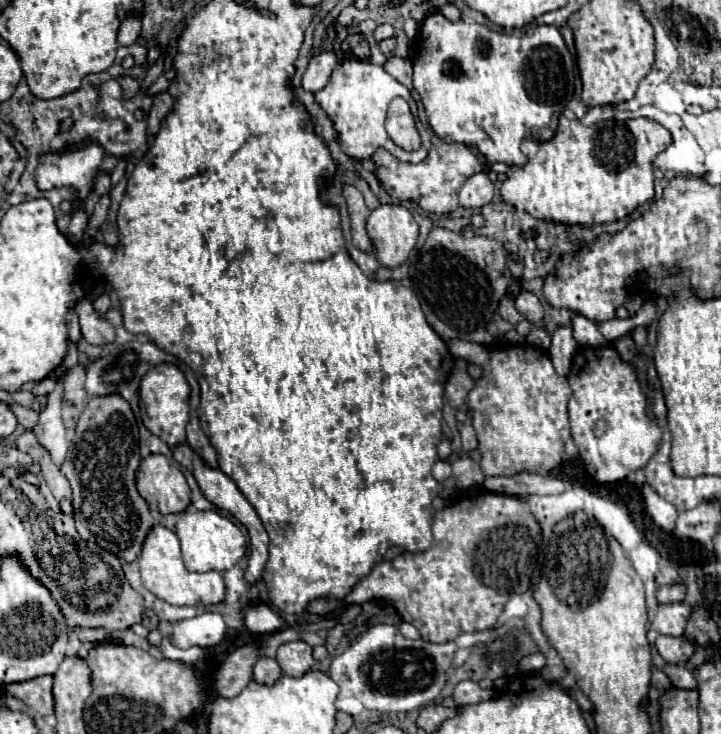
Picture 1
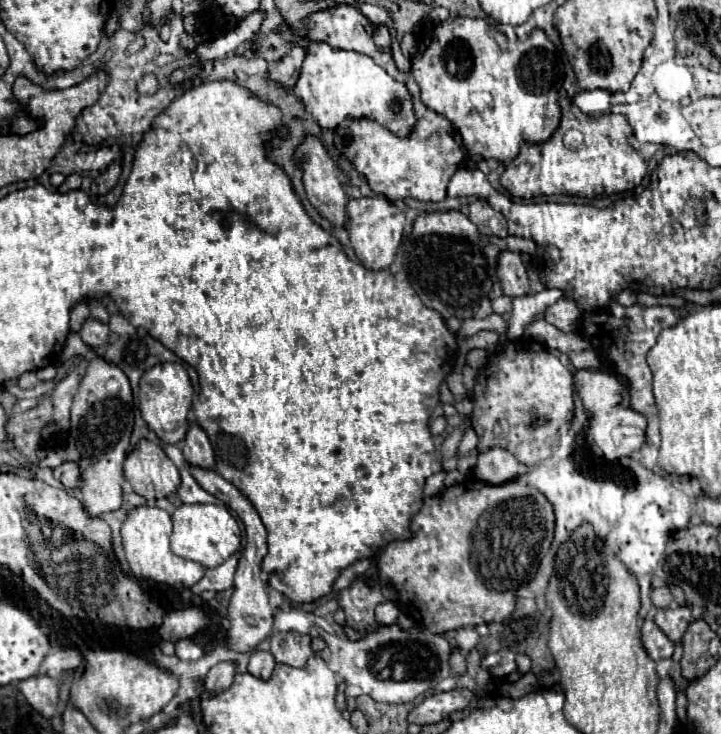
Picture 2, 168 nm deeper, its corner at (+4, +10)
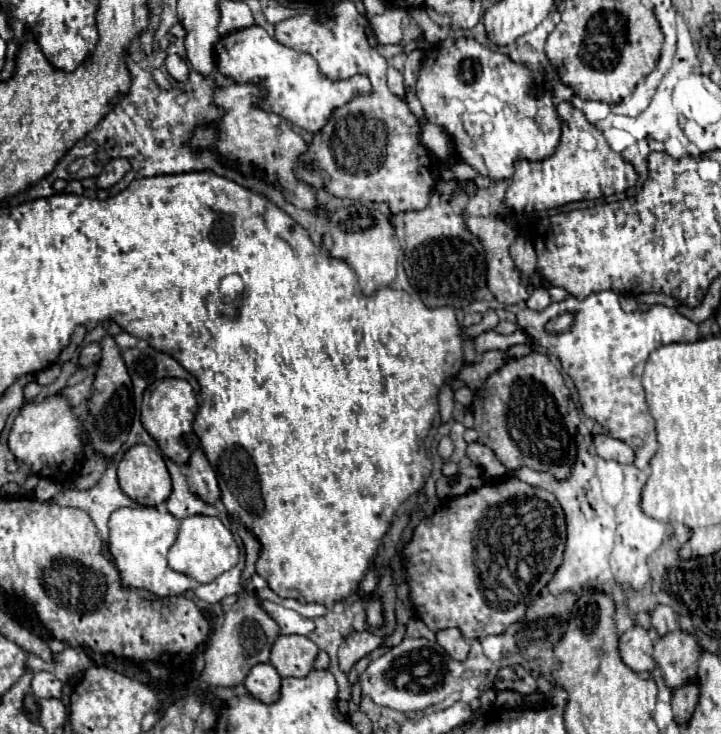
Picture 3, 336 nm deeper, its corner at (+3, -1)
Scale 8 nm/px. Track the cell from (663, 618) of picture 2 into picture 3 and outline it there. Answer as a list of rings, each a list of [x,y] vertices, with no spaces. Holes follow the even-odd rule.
[[[672,631],[656,641],[652,657],[662,671],[666,687],[680,689],[696,677],[696,663],[700,657],[698,639],[684,631]]]

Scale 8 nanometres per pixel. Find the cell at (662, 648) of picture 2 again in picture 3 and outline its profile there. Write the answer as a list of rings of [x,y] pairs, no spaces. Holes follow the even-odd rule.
[[[634,625],[618,639],[618,649],[622,661],[636,673],[650,673],[654,669],[654,643],[648,637],[648,631]]]

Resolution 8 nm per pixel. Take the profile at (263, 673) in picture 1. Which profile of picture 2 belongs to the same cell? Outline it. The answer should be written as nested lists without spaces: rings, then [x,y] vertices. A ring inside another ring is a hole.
[[[255,650],[251,654],[251,660],[249,660],[249,672],[257,678],[263,678],[267,680],[271,676],[275,668],[275,658],[271,652],[265,652],[265,650]]]

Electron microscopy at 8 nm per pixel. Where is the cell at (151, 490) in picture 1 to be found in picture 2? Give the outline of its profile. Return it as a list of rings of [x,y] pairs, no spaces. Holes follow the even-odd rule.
[[[141,440],[125,460],[125,478],[135,492],[147,498],[147,484],[153,484],[155,498],[173,496],[179,490],[179,470],[159,444]]]

